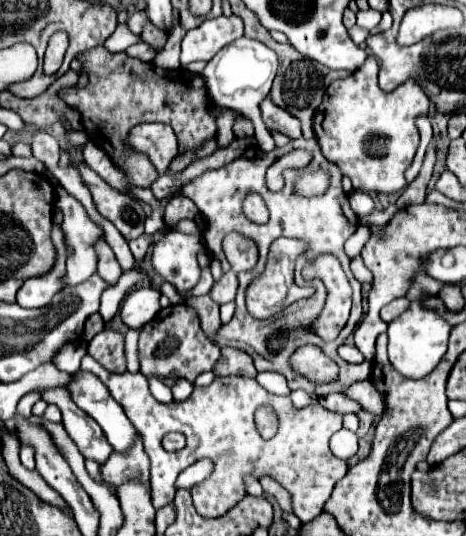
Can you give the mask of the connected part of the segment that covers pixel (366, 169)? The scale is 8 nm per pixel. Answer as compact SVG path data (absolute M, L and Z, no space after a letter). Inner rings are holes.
M369 56L367 62L343 80L335 80L315 112L315 138L329 162L335 162L343 176L349 176L353 190L367 194L395 194L407 186L405 170L419 146L419 132L415 116L429 108L427 94L417 80L407 80L393 92L383 92L377 84L377 60Z

